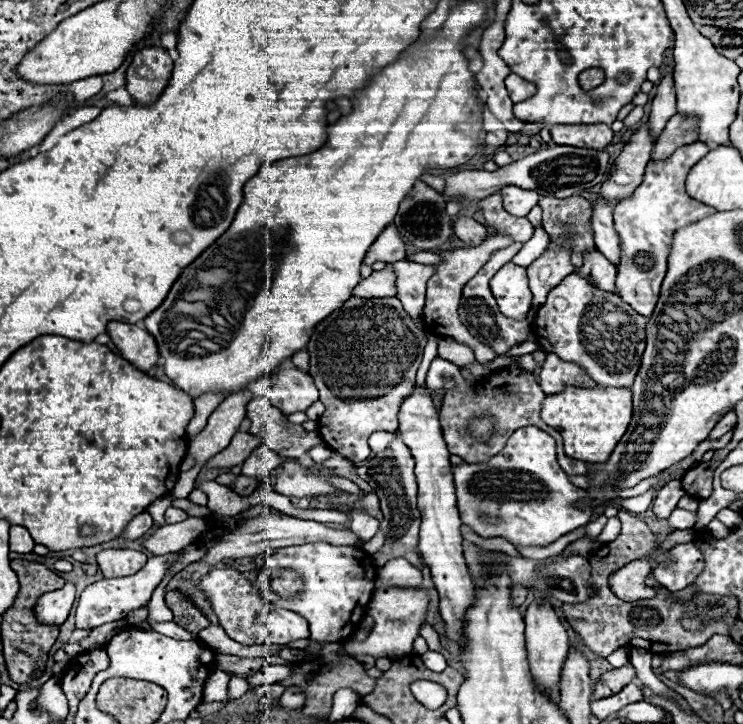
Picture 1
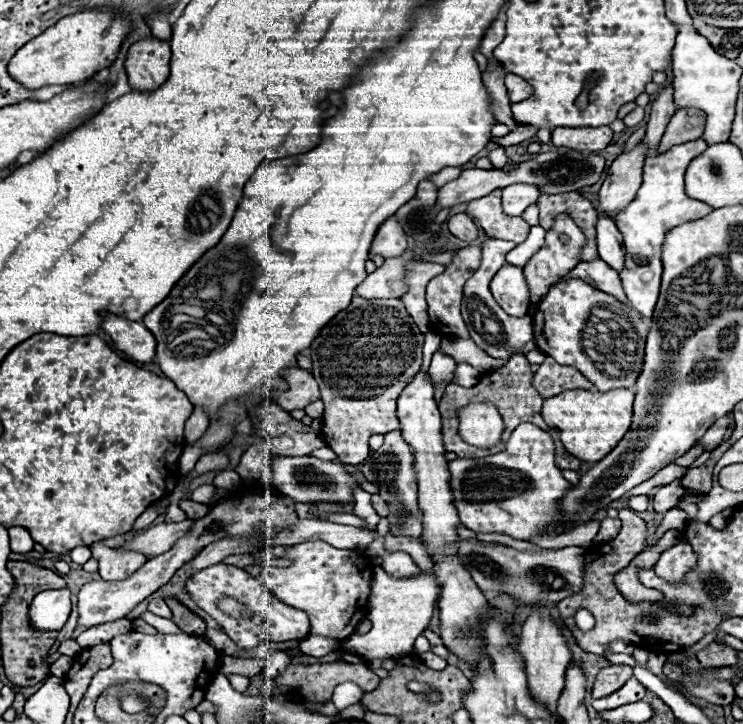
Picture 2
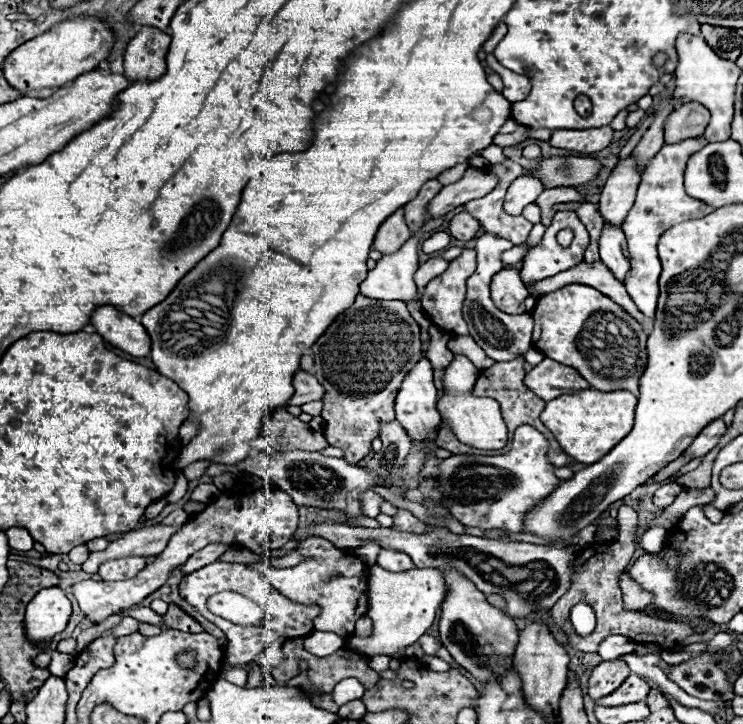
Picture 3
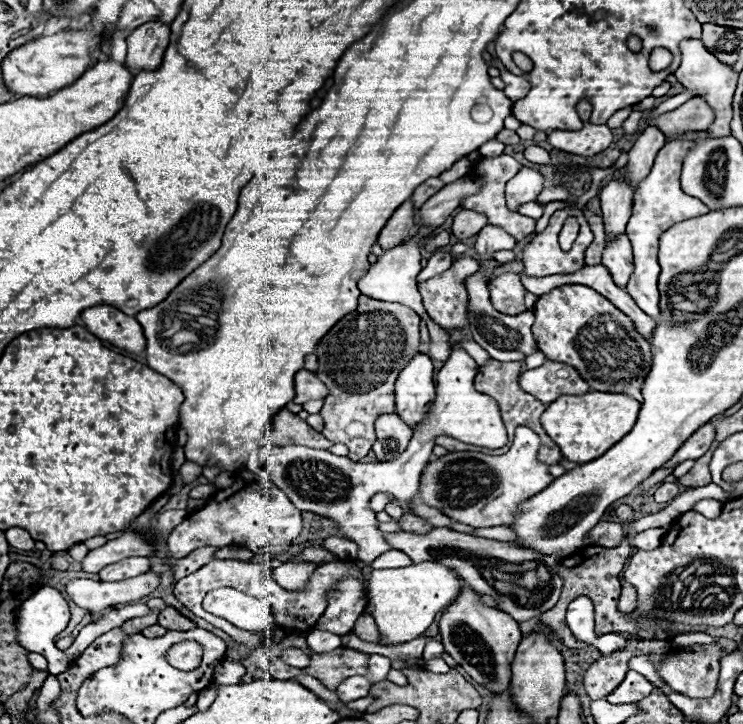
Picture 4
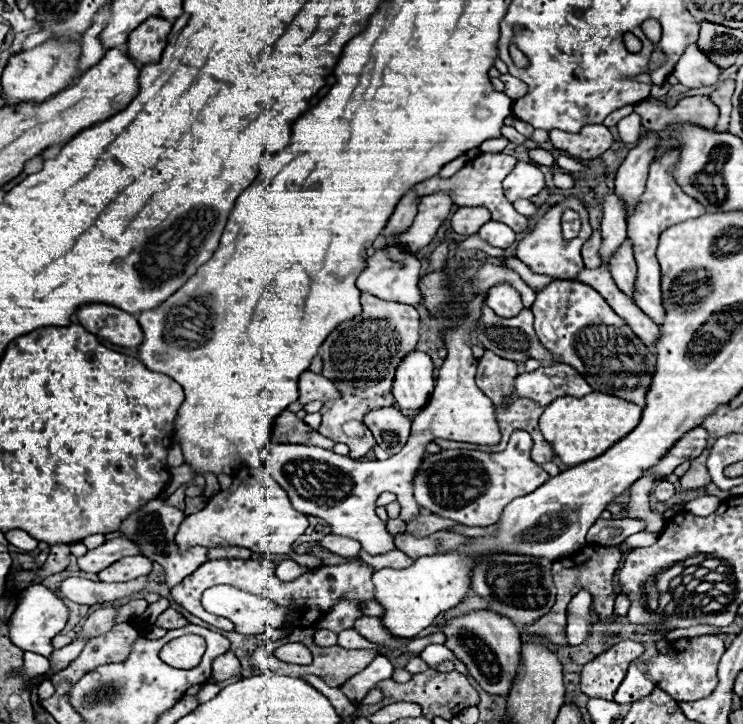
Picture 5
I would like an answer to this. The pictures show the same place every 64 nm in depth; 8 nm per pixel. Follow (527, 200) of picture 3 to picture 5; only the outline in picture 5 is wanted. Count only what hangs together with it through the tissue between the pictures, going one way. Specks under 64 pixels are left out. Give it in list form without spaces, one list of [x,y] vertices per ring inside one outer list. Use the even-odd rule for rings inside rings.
[[[518,162],[504,178],[504,192],[510,202],[536,196],[544,188],[544,174],[530,162]]]

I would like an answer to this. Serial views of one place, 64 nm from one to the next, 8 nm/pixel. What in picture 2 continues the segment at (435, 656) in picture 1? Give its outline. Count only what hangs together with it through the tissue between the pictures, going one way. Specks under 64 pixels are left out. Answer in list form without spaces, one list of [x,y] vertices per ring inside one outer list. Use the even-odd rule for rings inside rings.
[[[432,652],[420,654],[420,658],[422,658],[422,662],[424,662],[428,668],[432,668],[432,670],[444,670],[444,668],[448,666],[446,660],[442,660],[440,656],[436,656],[436,654],[432,654]]]

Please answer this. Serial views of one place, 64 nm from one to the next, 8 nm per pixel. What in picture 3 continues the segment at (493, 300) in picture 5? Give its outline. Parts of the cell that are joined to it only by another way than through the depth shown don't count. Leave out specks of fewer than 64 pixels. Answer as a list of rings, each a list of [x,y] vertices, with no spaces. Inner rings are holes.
[[[502,270],[492,278],[490,284],[490,292],[492,292],[492,300],[496,304],[496,308],[500,308],[506,314],[522,314],[526,312],[526,308],[522,308],[526,296],[528,296],[528,288],[524,286],[524,282],[520,280],[520,272],[518,270]]]

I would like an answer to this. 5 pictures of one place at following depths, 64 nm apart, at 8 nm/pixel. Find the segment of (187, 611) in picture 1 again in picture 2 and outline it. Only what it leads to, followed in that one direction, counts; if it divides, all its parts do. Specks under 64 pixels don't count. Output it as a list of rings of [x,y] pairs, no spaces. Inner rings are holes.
[[[168,598],[166,604],[172,610],[172,622],[180,630],[184,630],[188,634],[204,634],[206,632],[206,624],[196,614],[192,614],[188,608],[184,608],[180,602],[176,602],[174,598]]]

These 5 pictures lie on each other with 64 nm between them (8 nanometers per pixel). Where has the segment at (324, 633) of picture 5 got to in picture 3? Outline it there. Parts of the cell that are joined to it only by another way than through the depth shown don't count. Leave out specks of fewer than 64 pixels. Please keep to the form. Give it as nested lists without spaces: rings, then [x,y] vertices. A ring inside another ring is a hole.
[[[310,632],[306,638],[304,638],[304,648],[314,654],[314,656],[330,656],[334,654],[336,650],[344,648],[344,638],[340,636],[334,636],[334,634],[328,634],[328,632]]]

